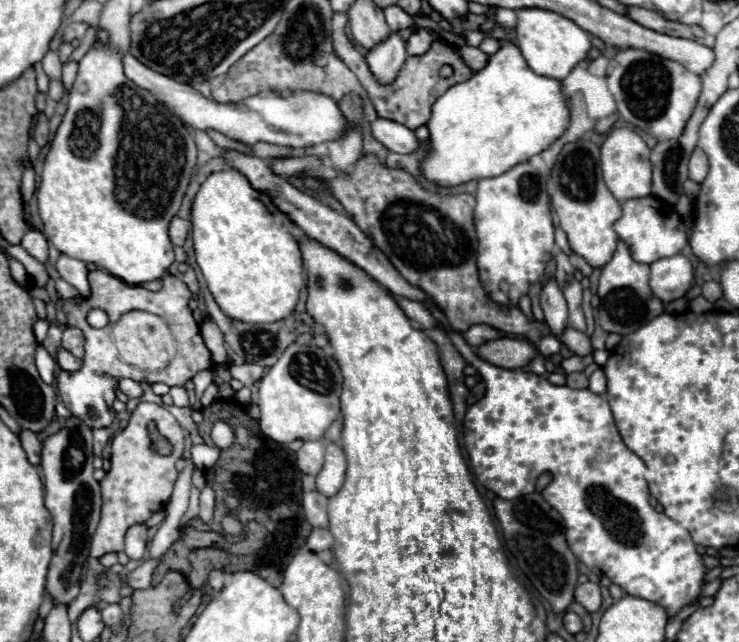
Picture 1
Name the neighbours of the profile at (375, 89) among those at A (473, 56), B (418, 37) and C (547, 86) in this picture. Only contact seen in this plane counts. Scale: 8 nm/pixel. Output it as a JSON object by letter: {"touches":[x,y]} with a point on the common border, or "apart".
{"A":{"touches":[464,60]},"B":{"touches":[422,53]},"C":{"touches":[443,93]}}

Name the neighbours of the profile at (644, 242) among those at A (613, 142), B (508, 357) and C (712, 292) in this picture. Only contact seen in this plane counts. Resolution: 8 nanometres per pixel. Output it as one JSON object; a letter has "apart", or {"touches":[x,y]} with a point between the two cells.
{"A":{"touches":[635,197]},"B":"apart","C":"apart"}

